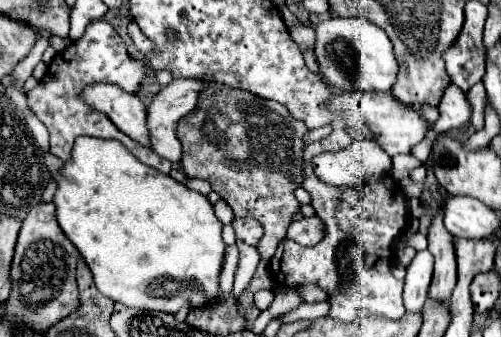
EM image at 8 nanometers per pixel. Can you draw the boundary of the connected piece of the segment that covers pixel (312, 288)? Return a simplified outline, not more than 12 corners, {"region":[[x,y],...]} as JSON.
{"region":[[315,284],[303,286],[305,302],[327,300],[325,292]]}

